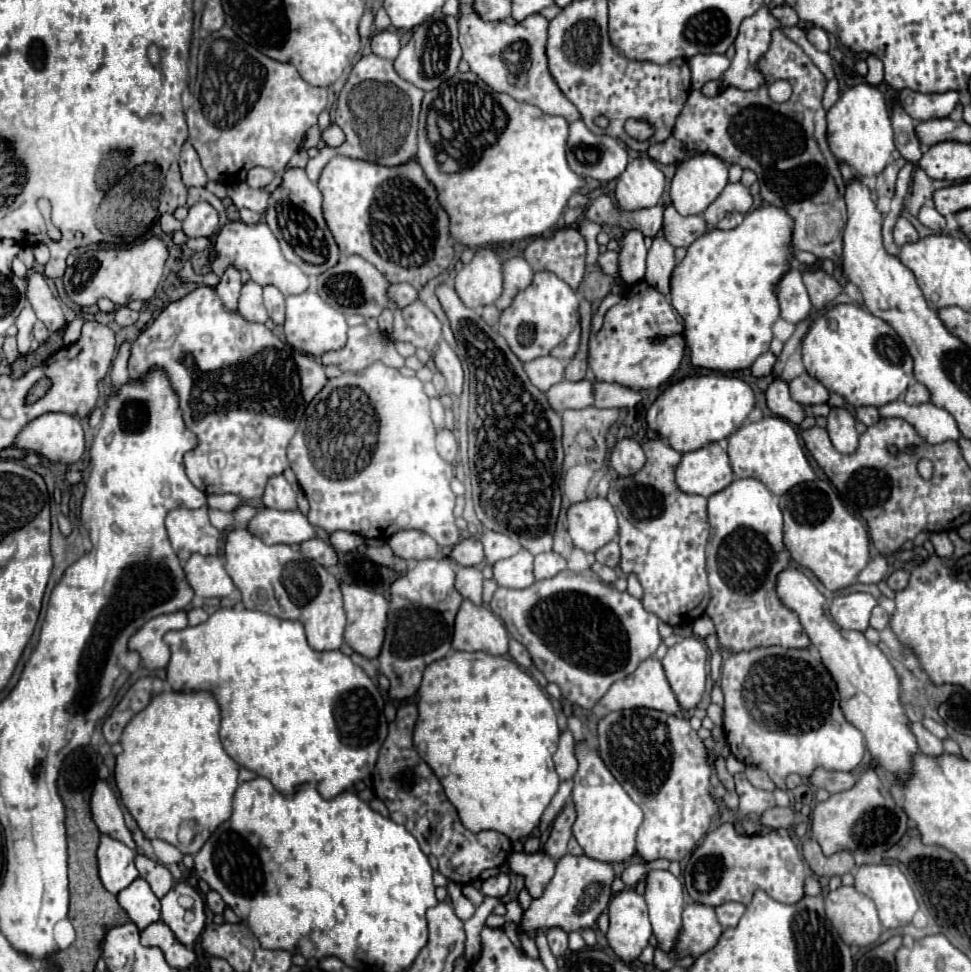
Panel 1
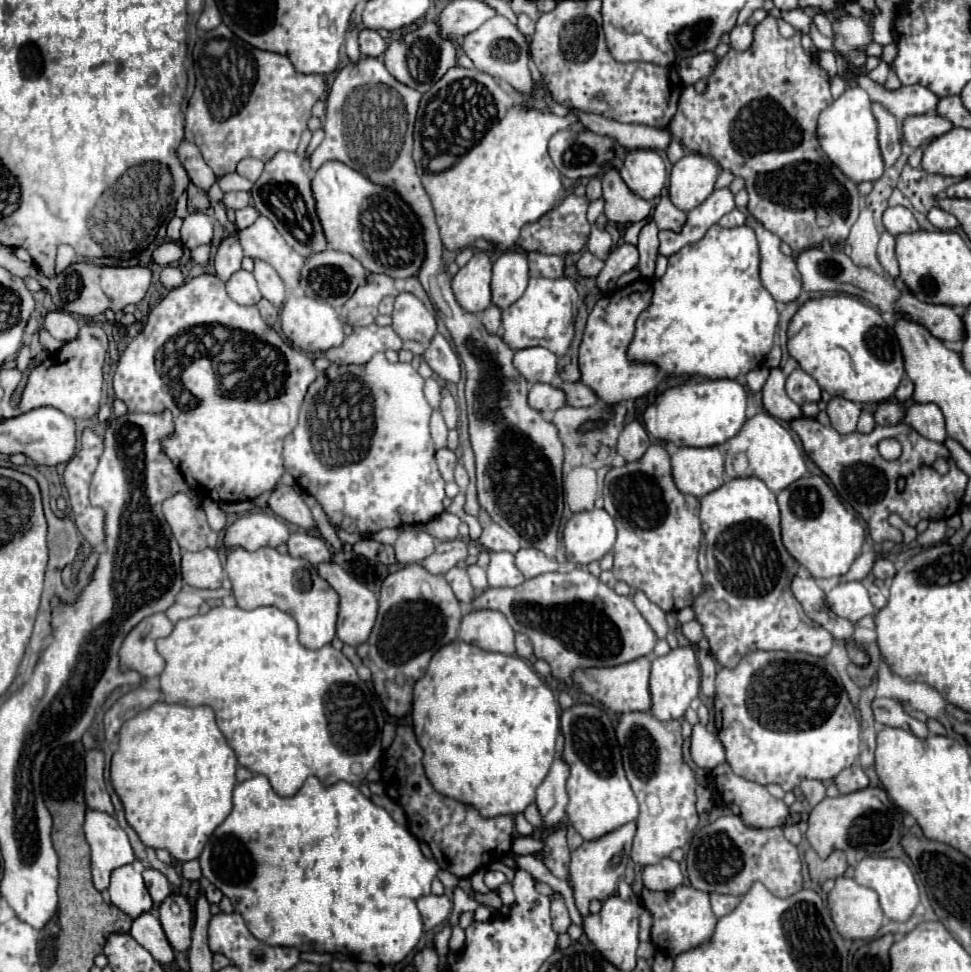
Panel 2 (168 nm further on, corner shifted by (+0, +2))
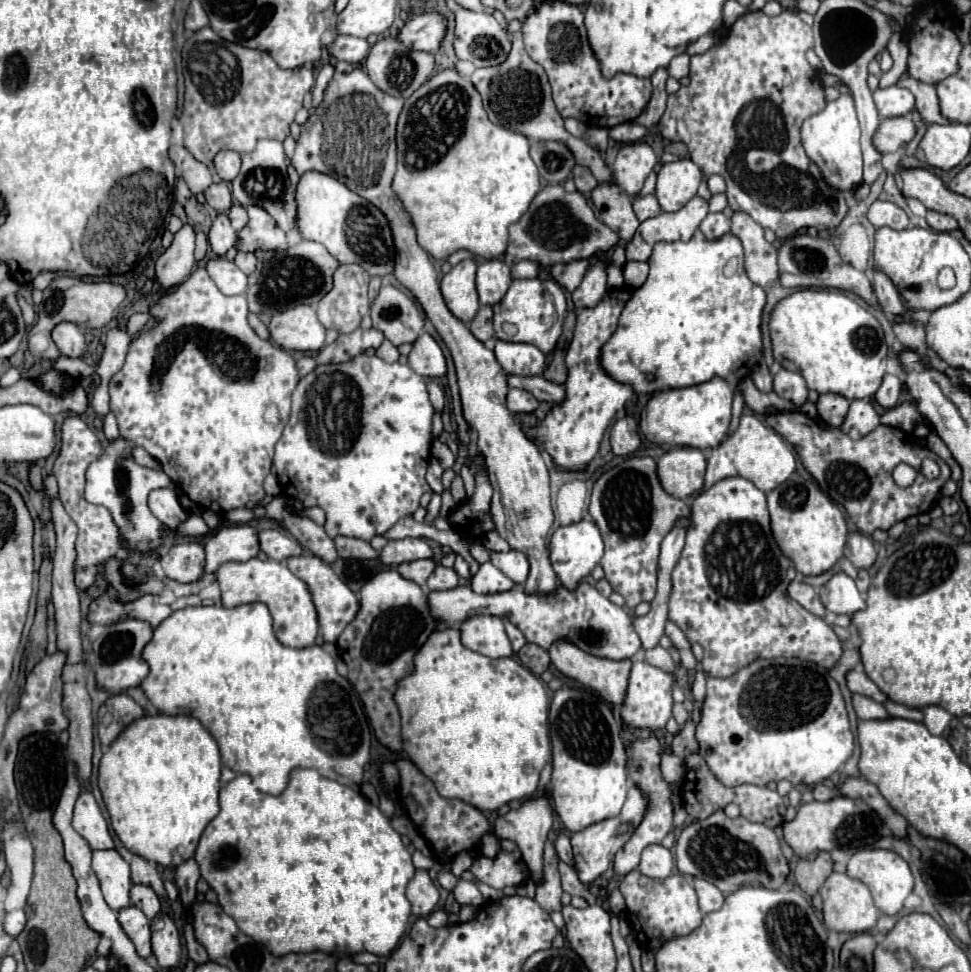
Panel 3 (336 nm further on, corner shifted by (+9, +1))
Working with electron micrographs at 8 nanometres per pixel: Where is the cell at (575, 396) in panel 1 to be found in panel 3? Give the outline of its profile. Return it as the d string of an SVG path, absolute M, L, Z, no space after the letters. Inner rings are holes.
M510 388L508 398L506 398L506 406L510 412L514 414L530 414L540 406L540 400L534 398L530 392L520 390L520 388Z

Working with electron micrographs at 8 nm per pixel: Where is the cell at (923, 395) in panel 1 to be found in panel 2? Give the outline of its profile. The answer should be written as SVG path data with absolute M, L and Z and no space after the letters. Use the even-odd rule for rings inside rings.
M903 377L901 385L899 385L897 391L895 391L895 399L897 399L899 403L907 403L907 401L911 401L911 395L913 395L913 383L911 383L907 377Z

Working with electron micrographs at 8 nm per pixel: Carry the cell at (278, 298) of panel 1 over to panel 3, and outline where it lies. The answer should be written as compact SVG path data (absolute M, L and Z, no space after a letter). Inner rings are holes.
M238 252L238 256L236 256L234 264L236 264L244 274L248 274L248 276L250 276L250 274L256 270L258 260L256 260L256 256L254 256L254 254L250 254L250 252Z

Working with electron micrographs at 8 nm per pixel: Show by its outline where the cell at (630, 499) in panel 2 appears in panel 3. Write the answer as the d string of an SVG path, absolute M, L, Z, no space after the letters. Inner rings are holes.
M634 456L606 470L594 482L592 498L590 498L590 516L598 524L604 544L606 544L602 568L612 590L624 596L628 608L634 608L640 602L652 602L656 594L656 554L660 552L660 542L674 528L674 522L682 518L690 518L690 506L684 500L674 498L664 492L656 476L656 460L652 456Z

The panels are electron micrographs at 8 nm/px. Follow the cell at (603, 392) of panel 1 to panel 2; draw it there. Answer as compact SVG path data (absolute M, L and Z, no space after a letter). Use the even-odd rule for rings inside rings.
M581 381L559 383L559 389L565 393L567 405L571 405L571 407L589 407L589 405L595 405L599 401L597 395L587 385L583 385Z

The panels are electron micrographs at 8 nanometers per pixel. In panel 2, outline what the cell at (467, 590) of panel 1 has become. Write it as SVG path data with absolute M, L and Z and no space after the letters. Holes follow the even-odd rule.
M453 567L445 573L445 579L447 583L451 585L455 597L461 601L461 603L469 603L473 597L475 597L475 589L471 587L469 583L469 575L463 567Z

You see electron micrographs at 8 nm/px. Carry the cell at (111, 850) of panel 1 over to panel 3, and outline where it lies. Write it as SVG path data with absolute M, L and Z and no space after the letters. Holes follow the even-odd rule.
M82 792L74 806L74 830L88 842L90 850L112 850L114 840L108 830L108 822L102 816L92 792Z

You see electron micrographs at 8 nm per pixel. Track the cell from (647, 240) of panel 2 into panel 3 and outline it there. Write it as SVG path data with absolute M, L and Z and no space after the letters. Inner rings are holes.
M598 184L592 190L592 202L600 212L600 220L620 236L622 244L628 244L640 226L630 196L616 184Z

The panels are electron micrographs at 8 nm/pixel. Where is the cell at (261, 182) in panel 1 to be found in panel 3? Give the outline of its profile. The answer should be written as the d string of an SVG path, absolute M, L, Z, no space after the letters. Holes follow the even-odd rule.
M218 152L216 158L214 158L214 166L216 166L216 172L218 176L224 180L224 182L232 182L236 176L238 176L238 170L242 166L242 158L238 152Z

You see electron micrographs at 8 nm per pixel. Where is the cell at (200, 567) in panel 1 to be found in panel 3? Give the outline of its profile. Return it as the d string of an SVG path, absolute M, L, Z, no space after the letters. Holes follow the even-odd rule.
M182 542L170 546L160 558L162 570L176 582L198 582L204 576L204 548L198 542Z

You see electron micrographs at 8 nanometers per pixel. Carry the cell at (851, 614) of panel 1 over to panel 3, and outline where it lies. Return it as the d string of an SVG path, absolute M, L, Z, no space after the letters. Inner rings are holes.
M838 572L836 576L832 576L830 582L826 582L820 590L818 596L822 600L822 604L826 606L826 610L834 612L834 614L856 614L858 610L866 608L866 602L862 598L862 594L858 592L854 580L850 576L846 576L844 572Z

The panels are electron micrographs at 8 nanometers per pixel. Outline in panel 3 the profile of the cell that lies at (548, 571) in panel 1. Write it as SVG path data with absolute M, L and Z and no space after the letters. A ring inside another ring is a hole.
M508 550L508 552L490 552L490 562L498 566L508 578L512 578L516 584L524 584L530 572L530 564L524 552Z

